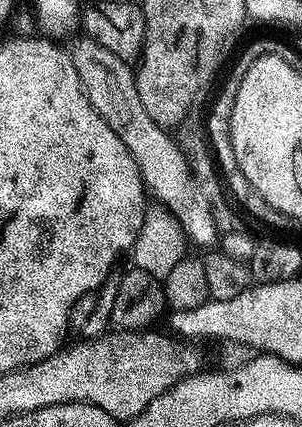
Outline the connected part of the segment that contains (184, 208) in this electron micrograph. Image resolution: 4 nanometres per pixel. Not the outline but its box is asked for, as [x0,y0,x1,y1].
[69,33,221,247]

